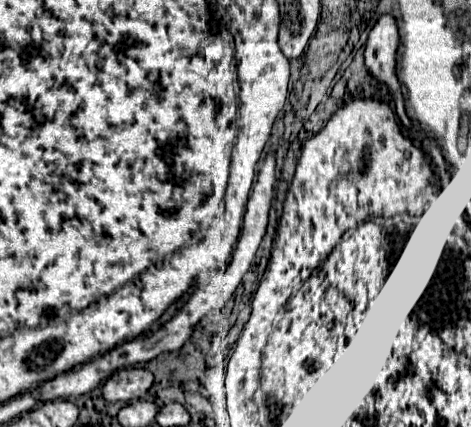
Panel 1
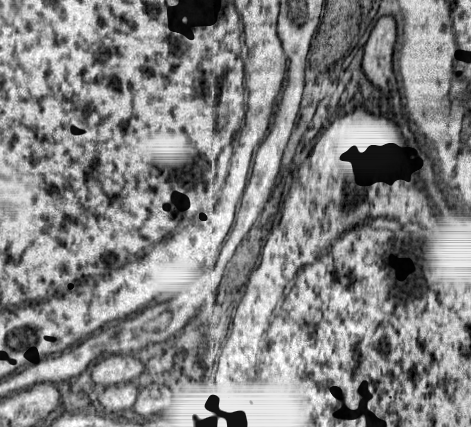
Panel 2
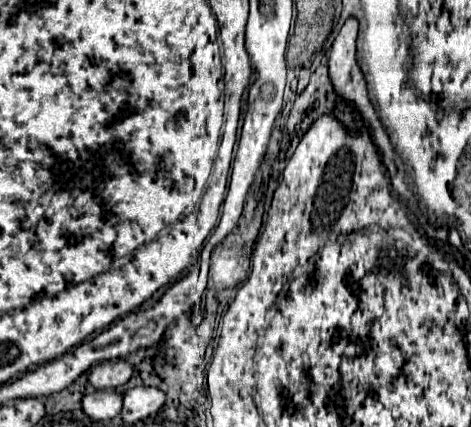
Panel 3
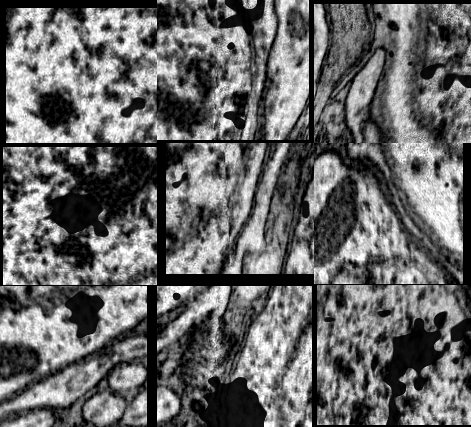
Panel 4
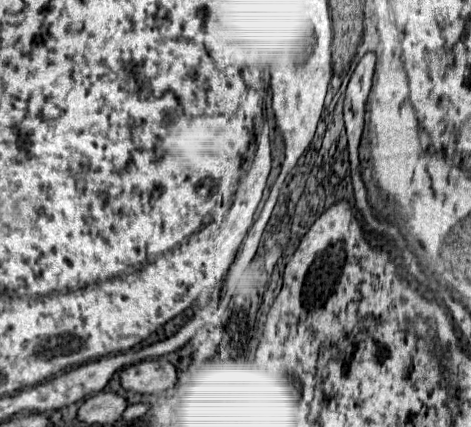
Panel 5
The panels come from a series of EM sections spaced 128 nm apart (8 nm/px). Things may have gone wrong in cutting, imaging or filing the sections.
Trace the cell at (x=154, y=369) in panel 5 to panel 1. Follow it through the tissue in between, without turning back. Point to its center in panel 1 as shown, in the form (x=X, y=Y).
(x=130, y=384)

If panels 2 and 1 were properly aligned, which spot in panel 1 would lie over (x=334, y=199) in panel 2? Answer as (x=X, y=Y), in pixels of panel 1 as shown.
(x=338, y=208)

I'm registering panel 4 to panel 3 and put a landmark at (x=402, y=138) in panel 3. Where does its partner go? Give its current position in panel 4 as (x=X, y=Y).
(x=407, y=151)

